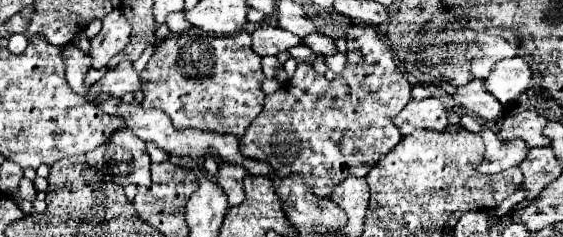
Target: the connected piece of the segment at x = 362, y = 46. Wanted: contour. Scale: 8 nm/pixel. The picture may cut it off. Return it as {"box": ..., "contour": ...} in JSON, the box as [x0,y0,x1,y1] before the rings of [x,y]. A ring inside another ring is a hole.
{"box":[239,25,411,197],"contour":[[[353,25],[343,33],[343,37],[347,41],[345,69],[333,81],[327,81],[325,75],[313,71],[309,61],[301,61],[295,75],[283,83],[279,91],[265,97],[261,115],[251,123],[249,131],[239,141],[239,149],[243,149],[245,155],[275,163],[273,169],[277,177],[299,173],[317,197],[327,197],[349,175],[365,177],[367,171],[401,141],[401,133],[393,125],[393,117],[411,101],[411,85],[407,77],[393,61],[387,41],[379,37],[373,27]]]}

